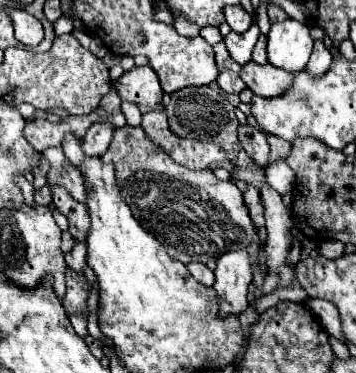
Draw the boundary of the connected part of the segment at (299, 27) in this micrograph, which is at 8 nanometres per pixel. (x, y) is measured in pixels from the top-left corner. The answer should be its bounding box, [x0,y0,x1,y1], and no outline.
[267,19,313,73]

